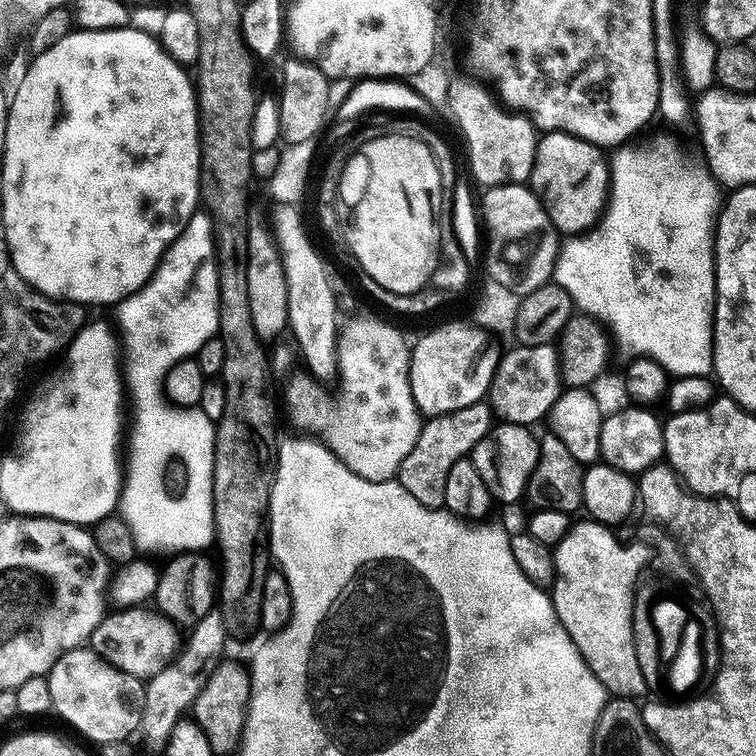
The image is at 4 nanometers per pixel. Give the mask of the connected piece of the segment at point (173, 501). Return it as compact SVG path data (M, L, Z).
M198 210L192 215L190 218L190 222L186 225L186 227L182 230L182 234L178 234L178 238L170 245L169 248L164 252L164 257L161 258L159 266L156 268L156 273L148 280L148 283L142 285L141 288L132 296L128 296L125 300L120 301L118 307L115 309L116 312L116 324L120 327L120 334L118 332L118 340L122 345L122 380L126 385L126 392L132 395L132 429L127 429L126 432L126 471L122 476L122 487L120 490L120 502L118 505L118 516L121 520L124 520L126 526L129 527L130 534L132 535L133 542L136 546L136 549L139 553L148 554L144 552L168 552L167 554L179 554L182 552L200 552L204 550L204 547L211 547L213 542L215 541L215 524L213 522L213 448L216 445L216 430L215 423L210 420L206 414L202 414L199 410L199 407L187 408L184 405L177 405L169 401L167 395L165 395L164 390L164 379L166 378L166 374L170 370L171 366L174 366L175 362L180 362L182 360L187 360L190 357L193 357L197 350L204 345L209 338L217 335L219 331L219 322L220 322L220 299L218 298L218 288L217 288L217 268L216 268L216 256L215 256L215 237L214 237L214 229L212 227L212 217L208 215L207 211Z

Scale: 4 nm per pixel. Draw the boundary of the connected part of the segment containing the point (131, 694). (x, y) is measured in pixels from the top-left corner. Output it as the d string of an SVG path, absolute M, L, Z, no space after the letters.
M81 646L62 654L58 662L48 672L48 685L52 698L52 712L60 715L72 728L77 728L88 740L96 740L97 745L109 744L115 740L128 740L131 732L135 733L140 726L144 709L145 681L138 676L126 674L106 661L91 647Z

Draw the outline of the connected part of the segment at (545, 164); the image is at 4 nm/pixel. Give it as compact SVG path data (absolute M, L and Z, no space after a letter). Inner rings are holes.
M546 132L536 141L530 187L542 202L557 233L579 234L600 219L610 187L610 160L605 149L565 132Z

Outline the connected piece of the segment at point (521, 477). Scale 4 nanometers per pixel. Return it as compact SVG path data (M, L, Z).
M497 423L470 453L470 459L478 474L482 474L482 482L486 482L493 501L512 504L515 500L525 499L530 474L534 474L534 466L538 466L540 453L540 440L532 432L535 431L526 424Z

